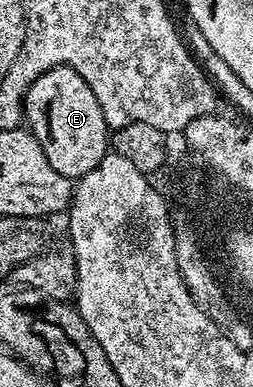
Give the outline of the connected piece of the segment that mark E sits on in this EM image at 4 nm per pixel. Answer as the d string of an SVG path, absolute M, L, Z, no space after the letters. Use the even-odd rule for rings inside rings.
M55 67L34 80L24 96L24 119L28 129L41 143L42 152L53 170L72 180L78 180L96 169L109 154L111 130L104 120L104 111L93 90L89 89L89 84L72 68Z

